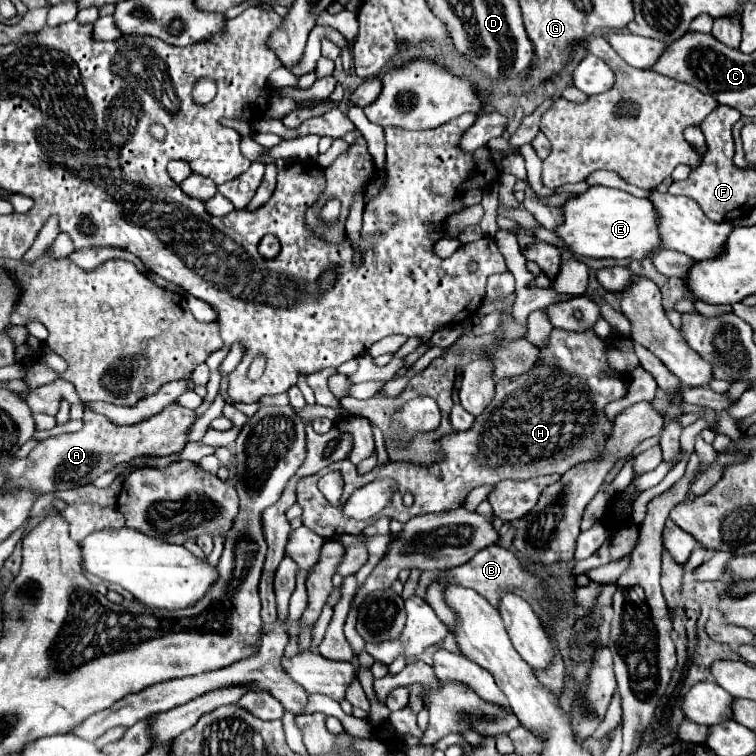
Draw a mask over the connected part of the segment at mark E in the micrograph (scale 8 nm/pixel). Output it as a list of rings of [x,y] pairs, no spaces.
[[[593,185],[585,193],[569,197],[561,207],[563,223],[553,233],[577,255],[589,259],[637,259],[661,247],[657,233],[657,215],[649,199],[639,199],[627,191]]]

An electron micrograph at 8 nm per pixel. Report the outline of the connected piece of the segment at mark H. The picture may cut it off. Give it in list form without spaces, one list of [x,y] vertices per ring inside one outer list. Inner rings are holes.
[[[553,329],[551,339],[549,339],[549,347],[541,349],[539,355],[539,363],[535,365],[535,369],[531,369],[529,373],[517,375],[517,377],[507,377],[503,381],[497,383],[495,387],[495,397],[491,399],[489,407],[485,407],[485,411],[481,415],[475,417],[475,423],[471,429],[467,431],[453,431],[451,435],[445,435],[445,439],[441,439],[441,461],[431,463],[431,465],[419,465],[419,463],[409,463],[409,461],[387,461],[379,467],[375,467],[371,473],[367,473],[365,477],[357,475],[357,467],[353,463],[349,463],[349,459],[333,463],[331,467],[319,471],[317,475],[309,475],[305,479],[301,479],[301,483],[297,485],[297,503],[303,507],[303,525],[309,527],[313,533],[317,533],[319,537],[331,539],[331,537],[339,537],[345,533],[353,533],[359,535],[363,531],[363,527],[367,527],[369,523],[363,521],[353,521],[353,519],[345,519],[339,507],[333,507],[317,489],[317,481],[319,477],[323,477],[325,473],[339,469],[343,473],[345,479],[345,489],[343,489],[343,497],[341,501],[347,501],[349,495],[367,485],[369,481],[375,481],[379,477],[393,477],[397,479],[399,491],[393,497],[393,501],[379,513],[385,517],[395,517],[401,523],[407,523],[411,517],[415,515],[423,515],[423,513],[437,513],[437,511],[453,511],[457,507],[463,505],[467,493],[479,485],[495,485],[501,479],[529,479],[529,477],[539,477],[539,475],[551,475],[551,473],[565,473],[569,467],[573,467],[575,463],[581,461],[589,461],[595,459],[601,453],[601,447],[607,439],[607,435],[611,433],[613,423],[605,417],[605,405],[621,399],[627,393],[627,379],[617,375],[615,371],[611,371],[611,367],[607,365],[607,357],[605,357],[605,343],[603,339],[599,339],[593,331],[585,331],[585,333],[569,333],[569,331],[561,331],[561,329]],[[411,493],[415,497],[415,503],[411,507],[403,505],[403,495]]]

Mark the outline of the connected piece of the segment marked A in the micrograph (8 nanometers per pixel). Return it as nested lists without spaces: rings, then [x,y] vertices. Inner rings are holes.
[[[175,403],[151,419],[127,427],[117,427],[107,417],[85,409],[85,427],[81,431],[45,439],[25,459],[15,459],[7,469],[9,479],[5,481],[3,489],[29,489],[37,495],[45,495],[61,489],[73,489],[73,485],[91,483],[99,475],[107,473],[113,465],[139,455],[171,455],[183,449],[185,429],[191,425],[193,419],[195,413],[191,409],[185,409]]]

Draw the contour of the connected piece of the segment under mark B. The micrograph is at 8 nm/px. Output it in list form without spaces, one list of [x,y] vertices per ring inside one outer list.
[[[491,545],[491,547],[485,547],[481,549],[473,559],[469,559],[465,565],[459,565],[459,567],[453,567],[445,573],[441,573],[441,577],[437,581],[433,581],[427,589],[425,601],[433,607],[433,611],[441,617],[441,621],[453,631],[453,623],[455,623],[455,615],[451,613],[451,609],[447,607],[445,603],[445,597],[443,597],[443,587],[447,583],[455,583],[455,585],[463,585],[463,587],[469,587],[469,589],[475,589],[479,595],[483,595],[493,607],[497,607],[501,595],[505,595],[507,591],[511,591],[513,587],[525,587],[529,591],[533,591],[533,587],[537,585],[537,581],[527,575],[525,571],[525,565],[507,549],[499,547],[499,545]]]

